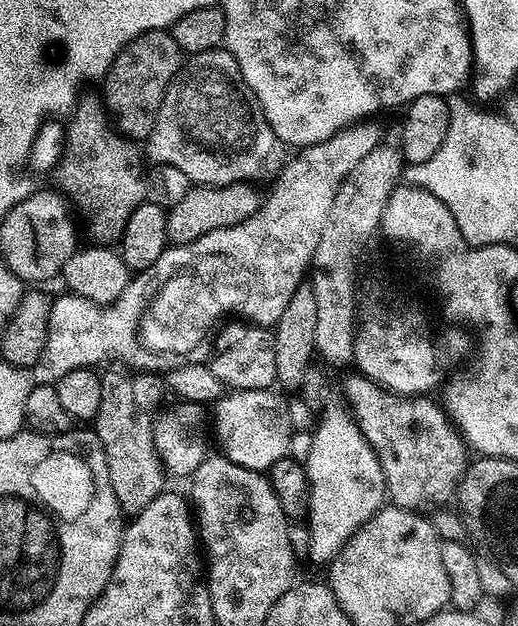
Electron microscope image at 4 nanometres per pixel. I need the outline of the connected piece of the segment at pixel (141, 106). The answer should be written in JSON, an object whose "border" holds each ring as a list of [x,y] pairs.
{"border":[[[168,29],[146,30],[117,53],[103,79],[103,100],[115,115],[116,127],[125,137],[134,140],[148,139],[153,131],[155,116],[159,112],[159,104],[163,104],[165,89],[182,65],[181,49],[179,44],[175,44]]]}

